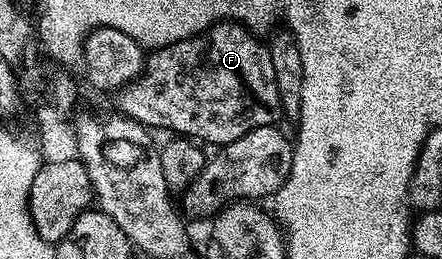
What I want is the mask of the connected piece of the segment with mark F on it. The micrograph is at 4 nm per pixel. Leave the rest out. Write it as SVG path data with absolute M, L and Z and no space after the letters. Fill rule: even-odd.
M219 21L216 25L211 25L206 30L204 35L196 37L189 37L183 41L177 41L171 45L165 45L163 49L155 49L147 56L146 65L142 69L142 75L137 81L131 81L130 84L124 88L117 90L116 97L118 97L117 112L123 117L128 117L132 121L138 121L141 125L145 125L151 131L159 131L158 129L171 129L171 134L181 135L183 138L191 138L198 143L205 143L207 141L210 145L218 145L214 147L224 147L228 143L232 143L236 139L240 139L240 135L248 135L248 131L252 131L256 127L264 127L265 125L272 125L283 116L283 109L281 105L280 91L277 90L276 71L272 67L272 55L269 48L265 44L262 45L258 41L259 38L255 36L251 30L247 29L245 25L237 21Z

